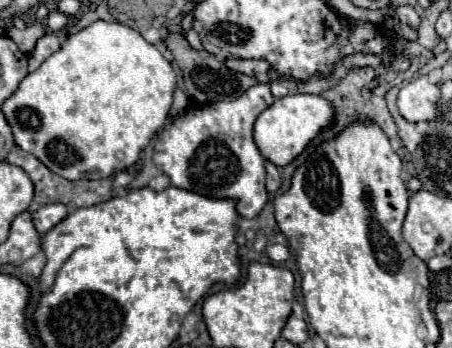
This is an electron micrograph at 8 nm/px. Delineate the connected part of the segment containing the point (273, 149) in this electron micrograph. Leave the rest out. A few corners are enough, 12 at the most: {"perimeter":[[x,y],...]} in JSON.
{"perimeter":[[315,94],[277,98],[253,140],[275,166],[297,158],[331,124]]}

